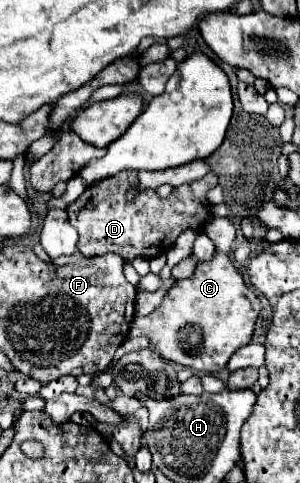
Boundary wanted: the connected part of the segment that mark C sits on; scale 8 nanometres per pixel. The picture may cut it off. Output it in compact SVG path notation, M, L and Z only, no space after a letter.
M212 216L206 226L204 226L204 234L208 238L214 238L216 248L220 248L216 252L216 256L210 262L198 264L194 274L186 280L178 280L164 296L162 304L148 316L136 316L130 328L130 336L146 336L150 340L150 348L156 350L164 360L192 368L196 372L204 372L204 374L218 374L222 368L226 368L230 356L240 348L246 346L252 338L254 332L254 322L260 314L260 300L254 294L254 290L250 290L244 284L242 274L236 270L230 254L226 248L232 248L234 240L236 240L236 228L228 218L220 218L220 216Z

